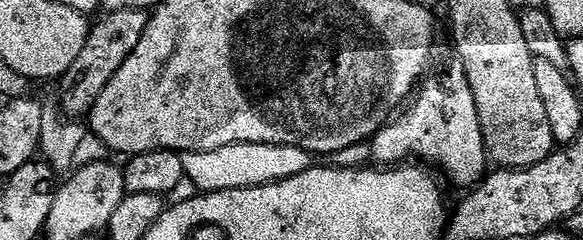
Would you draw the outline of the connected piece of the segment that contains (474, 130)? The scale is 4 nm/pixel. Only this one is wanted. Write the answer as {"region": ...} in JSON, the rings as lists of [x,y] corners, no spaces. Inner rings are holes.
{"region":[[[452,63],[449,69],[433,77],[432,74],[425,76],[418,89],[411,104],[372,136],[372,161],[380,167],[396,167],[416,159],[412,157],[421,157],[425,166],[437,165],[450,180],[468,185],[464,187],[475,186],[485,176],[490,158],[482,139],[478,107],[474,107],[474,91],[470,79],[466,79],[466,71],[459,63]]]}

